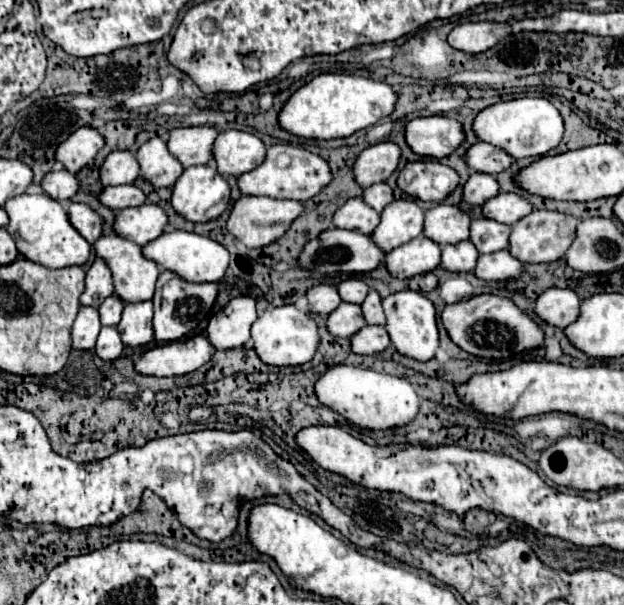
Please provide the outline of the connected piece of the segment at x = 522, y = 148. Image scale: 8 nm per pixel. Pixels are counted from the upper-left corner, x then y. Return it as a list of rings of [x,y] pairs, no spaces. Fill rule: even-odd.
[[[524,97],[524,99],[500,101],[496,105],[482,109],[474,117],[472,131],[480,141],[492,143],[492,145],[504,149],[514,159],[518,159],[518,157],[542,157],[562,141],[564,121],[562,121],[558,109],[548,99]]]

